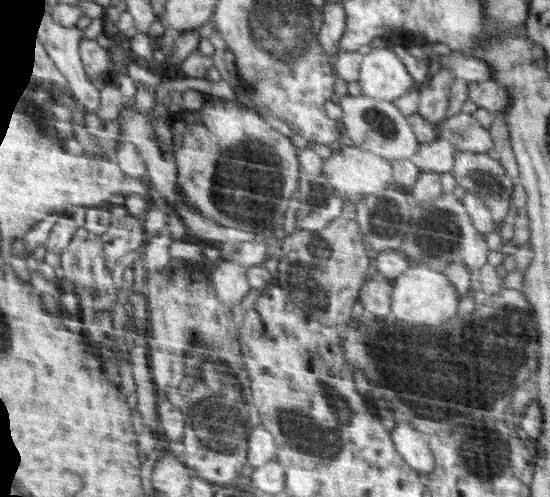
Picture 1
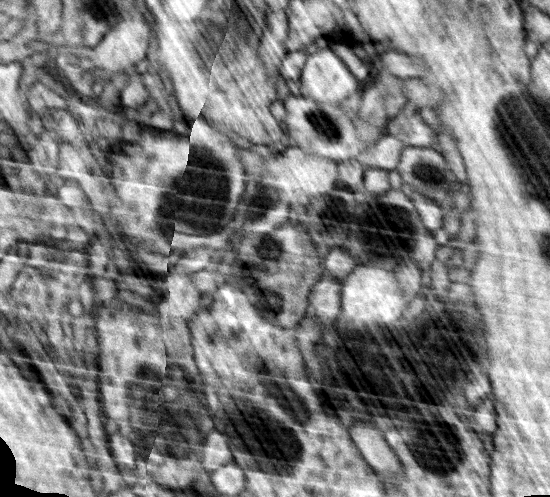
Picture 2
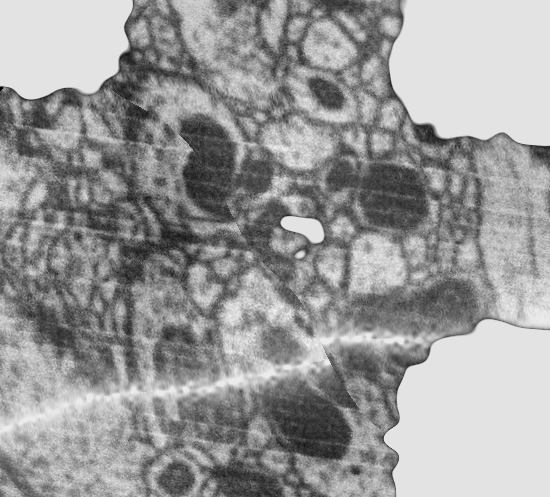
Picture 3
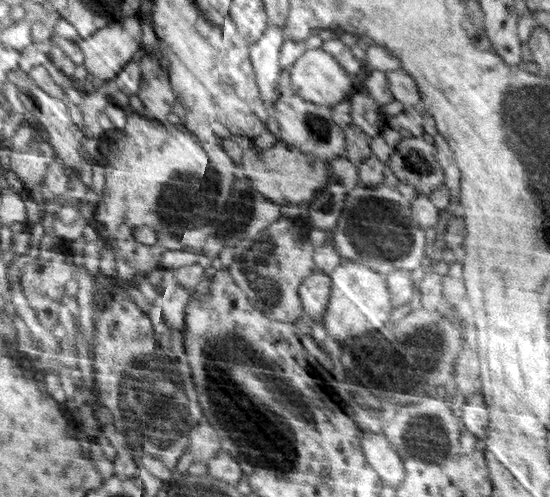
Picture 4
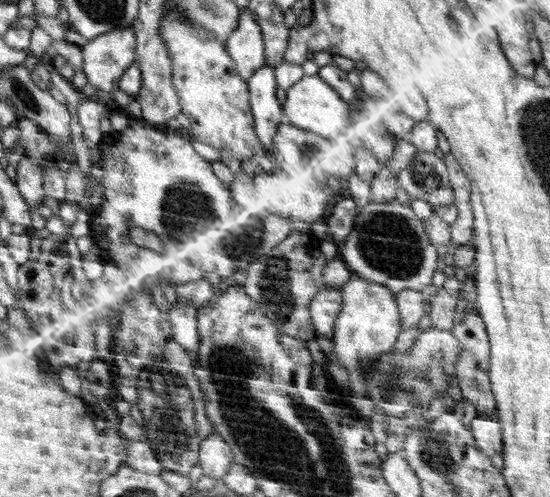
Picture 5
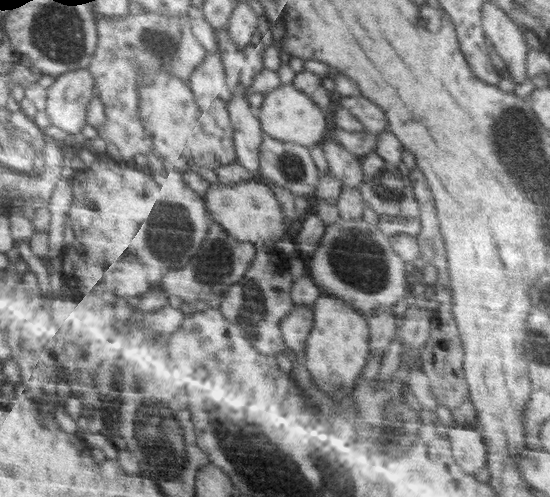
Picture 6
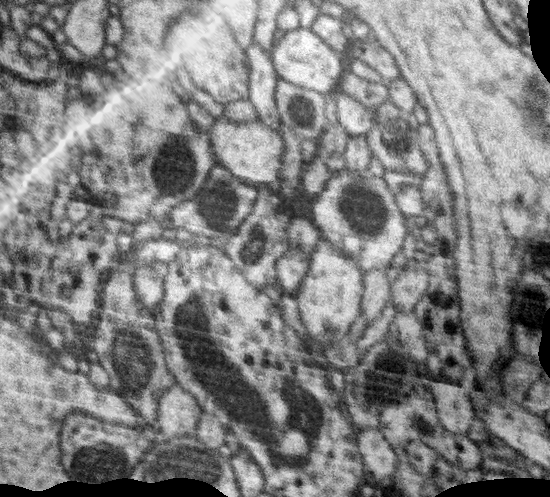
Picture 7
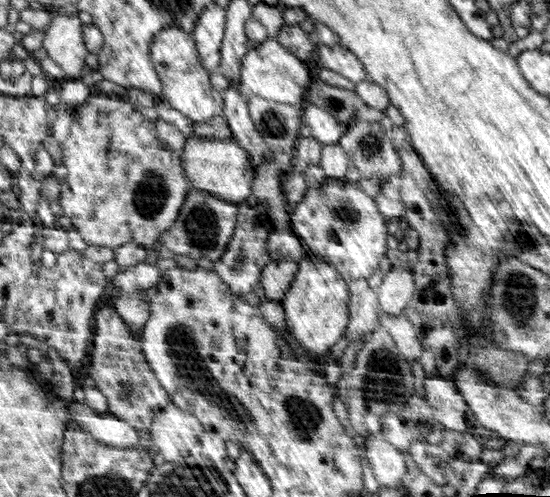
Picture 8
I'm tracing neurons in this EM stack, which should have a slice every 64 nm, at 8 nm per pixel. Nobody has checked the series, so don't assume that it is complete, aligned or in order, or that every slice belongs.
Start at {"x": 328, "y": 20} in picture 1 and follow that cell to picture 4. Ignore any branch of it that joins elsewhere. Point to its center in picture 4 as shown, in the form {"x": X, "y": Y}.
{"x": 266, "y": 53}

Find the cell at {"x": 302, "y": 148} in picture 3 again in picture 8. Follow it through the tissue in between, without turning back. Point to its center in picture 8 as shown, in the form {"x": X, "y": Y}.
{"x": 222, "y": 166}

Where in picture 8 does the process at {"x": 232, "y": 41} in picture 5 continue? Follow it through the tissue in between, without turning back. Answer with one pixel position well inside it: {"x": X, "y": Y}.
{"x": 208, "y": 33}

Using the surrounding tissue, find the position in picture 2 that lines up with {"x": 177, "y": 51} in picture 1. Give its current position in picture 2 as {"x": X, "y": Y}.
{"x": 116, "y": 84}

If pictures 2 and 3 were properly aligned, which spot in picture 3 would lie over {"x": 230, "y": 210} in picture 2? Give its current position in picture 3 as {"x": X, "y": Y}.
{"x": 235, "y": 177}

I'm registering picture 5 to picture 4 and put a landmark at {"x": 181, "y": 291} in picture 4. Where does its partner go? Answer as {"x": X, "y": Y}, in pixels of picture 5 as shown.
{"x": 193, "y": 306}

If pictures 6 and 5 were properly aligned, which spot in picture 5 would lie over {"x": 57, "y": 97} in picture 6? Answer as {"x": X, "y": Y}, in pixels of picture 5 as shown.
{"x": 94, "y": 60}

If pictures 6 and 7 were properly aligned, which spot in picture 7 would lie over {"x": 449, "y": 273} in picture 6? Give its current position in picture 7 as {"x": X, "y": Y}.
{"x": 451, "y": 228}

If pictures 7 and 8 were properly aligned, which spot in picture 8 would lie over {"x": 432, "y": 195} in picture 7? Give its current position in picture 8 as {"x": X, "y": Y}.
{"x": 411, "y": 193}

